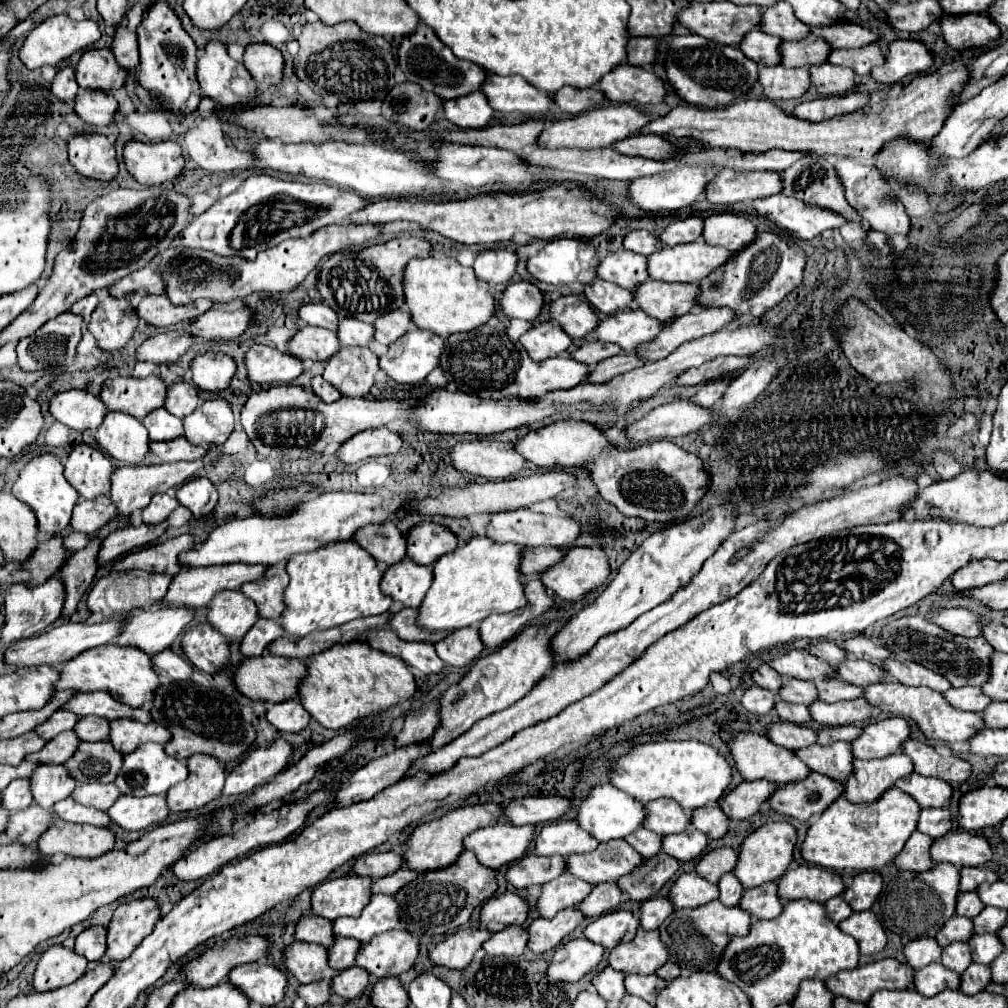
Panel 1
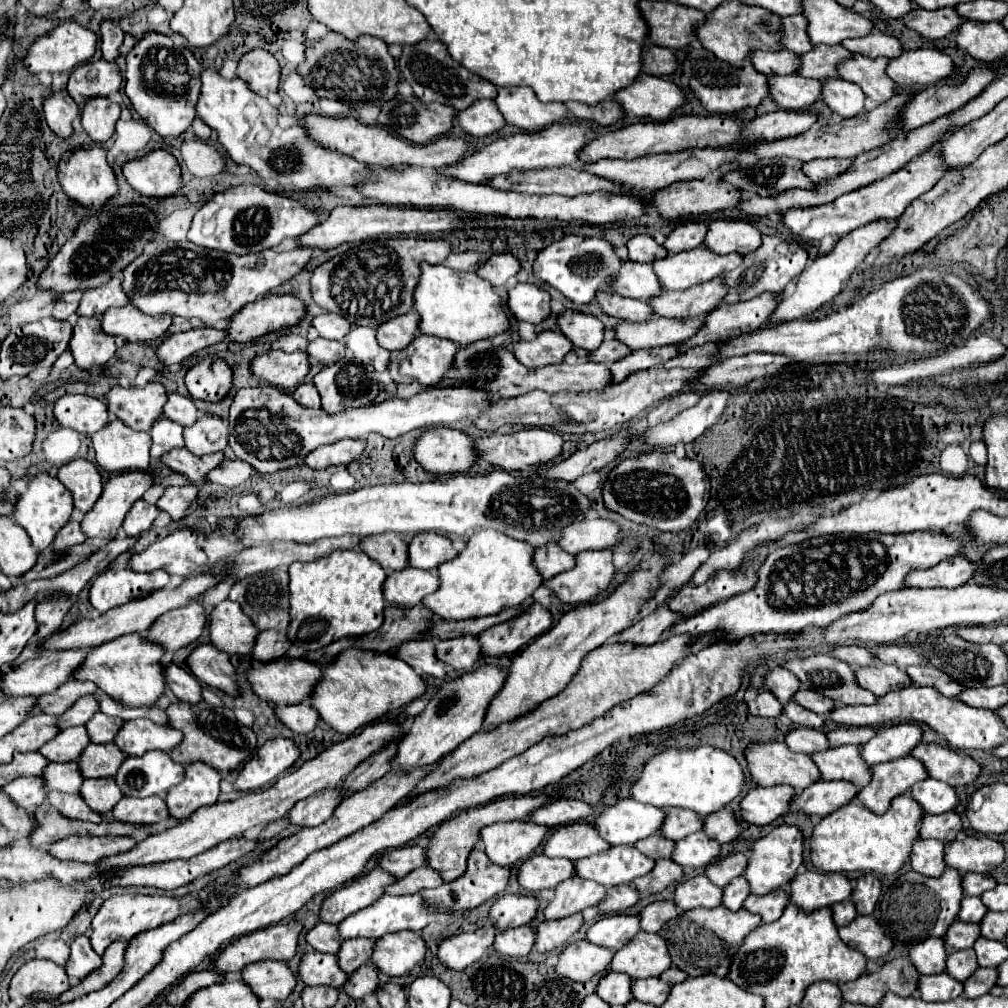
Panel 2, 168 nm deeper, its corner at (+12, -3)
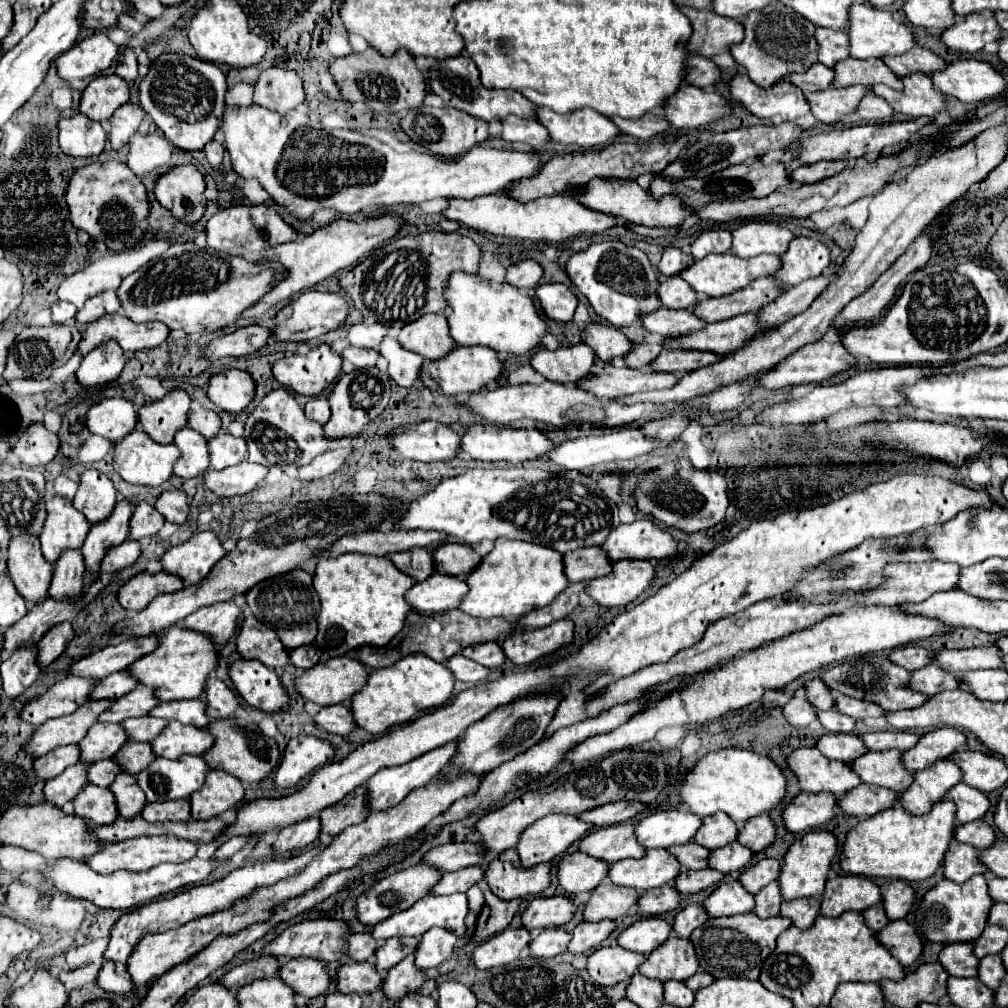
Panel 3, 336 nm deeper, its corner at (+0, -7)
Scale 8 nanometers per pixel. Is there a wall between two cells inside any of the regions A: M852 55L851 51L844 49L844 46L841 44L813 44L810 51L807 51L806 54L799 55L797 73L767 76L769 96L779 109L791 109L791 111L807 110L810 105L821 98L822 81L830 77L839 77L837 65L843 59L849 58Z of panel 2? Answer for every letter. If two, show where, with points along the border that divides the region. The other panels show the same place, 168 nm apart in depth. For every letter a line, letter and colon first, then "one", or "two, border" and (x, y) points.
A: two, border (797, 71), (803, 76), (817, 78), (821, 81)

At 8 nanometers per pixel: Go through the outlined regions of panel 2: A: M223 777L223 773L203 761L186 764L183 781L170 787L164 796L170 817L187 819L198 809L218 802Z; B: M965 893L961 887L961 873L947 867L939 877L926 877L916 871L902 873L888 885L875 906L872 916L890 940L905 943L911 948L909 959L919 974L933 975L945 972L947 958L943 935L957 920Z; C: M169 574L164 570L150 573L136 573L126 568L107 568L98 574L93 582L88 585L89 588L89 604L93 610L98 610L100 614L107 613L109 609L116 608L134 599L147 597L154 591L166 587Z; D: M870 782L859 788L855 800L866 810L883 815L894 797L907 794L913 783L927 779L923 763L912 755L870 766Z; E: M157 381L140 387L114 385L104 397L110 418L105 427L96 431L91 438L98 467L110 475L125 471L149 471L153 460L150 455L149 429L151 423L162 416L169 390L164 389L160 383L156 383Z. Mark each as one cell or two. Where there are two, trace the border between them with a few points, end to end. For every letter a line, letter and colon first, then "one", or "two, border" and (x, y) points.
A: one
B: two, border (942, 938), (928, 937), (910, 946)
C: one
D: one
E: two, border (110, 417), (114, 415), (127, 426), (135, 430), (145, 430), (148, 432)

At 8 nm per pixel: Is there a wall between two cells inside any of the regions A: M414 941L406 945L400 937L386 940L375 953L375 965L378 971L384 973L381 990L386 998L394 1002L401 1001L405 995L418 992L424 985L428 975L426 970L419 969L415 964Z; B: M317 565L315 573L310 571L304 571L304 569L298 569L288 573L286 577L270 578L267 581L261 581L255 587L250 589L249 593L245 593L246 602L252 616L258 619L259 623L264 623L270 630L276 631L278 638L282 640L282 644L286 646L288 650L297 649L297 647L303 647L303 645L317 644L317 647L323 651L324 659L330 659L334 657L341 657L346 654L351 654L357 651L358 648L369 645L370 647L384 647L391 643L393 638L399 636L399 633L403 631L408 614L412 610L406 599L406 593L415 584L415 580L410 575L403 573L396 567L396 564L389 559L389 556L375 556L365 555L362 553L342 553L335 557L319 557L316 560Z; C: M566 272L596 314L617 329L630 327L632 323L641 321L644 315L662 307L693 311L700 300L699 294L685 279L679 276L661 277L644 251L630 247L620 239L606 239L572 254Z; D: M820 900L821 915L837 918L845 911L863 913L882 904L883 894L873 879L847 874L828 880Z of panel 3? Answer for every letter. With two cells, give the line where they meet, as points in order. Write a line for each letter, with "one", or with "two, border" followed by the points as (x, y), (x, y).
A: two, border (411, 954), (408, 954), (384, 973)
B: two, border (314, 574), (313, 589), (320, 599), (315, 643)
C: two, border (662, 277), (660, 279), (658, 295), (664, 306)
D: one

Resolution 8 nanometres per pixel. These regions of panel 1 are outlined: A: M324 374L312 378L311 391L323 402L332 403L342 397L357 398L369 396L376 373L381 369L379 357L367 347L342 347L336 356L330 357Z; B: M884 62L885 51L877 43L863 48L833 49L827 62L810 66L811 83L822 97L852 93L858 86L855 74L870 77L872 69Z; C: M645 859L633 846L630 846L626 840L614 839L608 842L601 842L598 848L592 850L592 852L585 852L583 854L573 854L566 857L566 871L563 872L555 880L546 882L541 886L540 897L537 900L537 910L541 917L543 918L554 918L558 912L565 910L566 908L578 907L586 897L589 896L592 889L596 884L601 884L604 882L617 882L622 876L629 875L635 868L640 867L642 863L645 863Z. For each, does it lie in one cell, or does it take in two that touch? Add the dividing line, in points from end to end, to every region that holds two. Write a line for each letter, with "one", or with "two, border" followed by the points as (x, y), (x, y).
A: two, border (322, 376), (333, 385), (343, 396)
B: two, border (827, 60), (829, 63), (849, 67), (855, 73)
C: two, border (566, 871), (580, 878), (594, 885)

